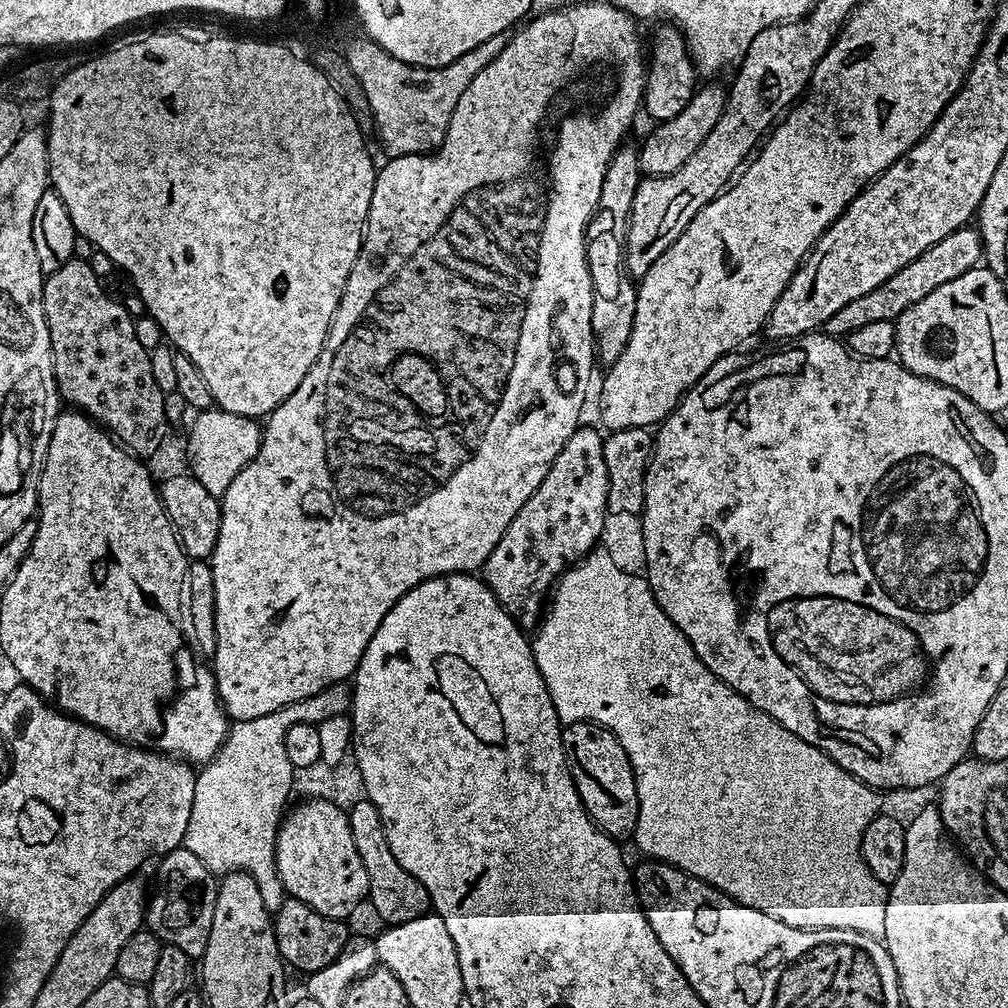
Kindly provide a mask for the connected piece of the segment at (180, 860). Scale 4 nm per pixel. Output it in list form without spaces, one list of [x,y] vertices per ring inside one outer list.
[[[183,846],[176,848],[173,852],[163,853],[158,863],[160,863],[160,885],[156,888],[156,897],[153,900],[151,897],[146,904],[147,931],[153,932],[164,944],[178,946],[178,950],[182,950],[189,958],[203,957],[214,922],[217,877],[198,858],[198,854],[194,854],[189,848]]]

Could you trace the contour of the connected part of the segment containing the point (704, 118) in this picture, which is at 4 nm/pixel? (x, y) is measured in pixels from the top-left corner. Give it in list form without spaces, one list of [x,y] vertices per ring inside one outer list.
[[[716,82],[703,83],[692,93],[690,102],[674,118],[657,123],[656,127],[639,145],[640,171],[646,176],[672,175],[681,168],[684,161],[706,140],[707,134],[717,125],[718,118],[724,113],[727,89]]]

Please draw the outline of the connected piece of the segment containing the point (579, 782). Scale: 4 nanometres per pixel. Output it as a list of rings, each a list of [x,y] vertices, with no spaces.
[[[586,720],[567,725],[560,737],[572,781],[582,798],[584,809],[588,811],[588,817],[613,840],[624,842],[627,836],[629,839],[635,833],[638,822],[638,790],[630,758],[626,750],[622,750],[618,738],[601,724],[589,724]]]

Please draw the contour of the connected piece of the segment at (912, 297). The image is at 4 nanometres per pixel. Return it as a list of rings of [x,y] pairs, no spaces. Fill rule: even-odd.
[[[965,226],[946,234],[942,242],[930,246],[914,262],[902,266],[886,282],[874,286],[870,294],[862,294],[862,298],[854,298],[854,302],[846,302],[838,314],[834,314],[825,322],[823,331],[829,336],[847,338],[854,330],[861,326],[867,326],[870,322],[893,322],[901,316],[914,302],[922,302],[926,294],[934,294],[938,286],[946,286],[946,282],[954,282],[962,274],[977,267],[981,263],[984,254],[984,241],[975,227]]]

